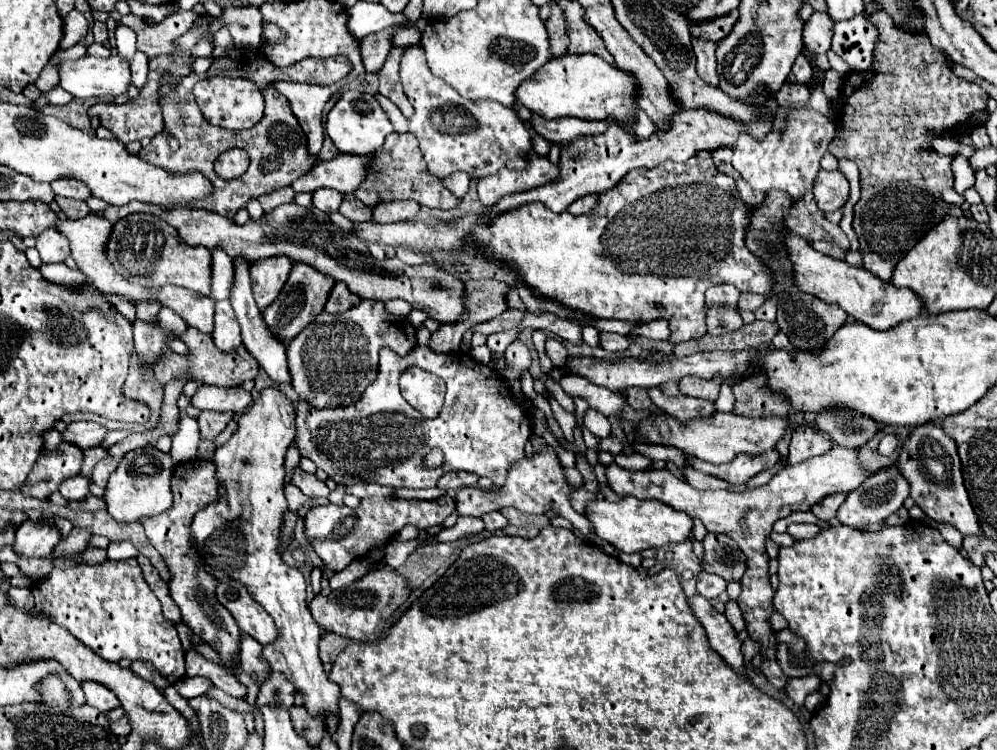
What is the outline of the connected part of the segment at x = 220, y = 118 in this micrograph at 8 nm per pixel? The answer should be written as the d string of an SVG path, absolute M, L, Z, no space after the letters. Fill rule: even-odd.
M205 77L193 87L197 105L203 117L217 127L223 129L249 129L261 119L261 111L265 109L265 99L255 81L245 77Z

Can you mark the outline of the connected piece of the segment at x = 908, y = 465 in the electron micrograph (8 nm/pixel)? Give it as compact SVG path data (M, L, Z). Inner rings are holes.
M935 421L915 427L911 435L903 441L903 447L897 459L897 467L911 483L911 497L925 511L925 515L929 515L935 521L951 523L963 535L979 535L981 527L971 507L969 495L963 487L963 475L959 465L961 465L961 459L959 459L955 441L951 441L951 437L947 437L943 433L943 427Z

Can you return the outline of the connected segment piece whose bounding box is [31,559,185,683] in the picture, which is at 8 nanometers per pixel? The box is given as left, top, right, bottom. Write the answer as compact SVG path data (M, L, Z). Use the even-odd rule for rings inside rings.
M123 559L123 561L105 561L101 565L85 565L79 563L71 569L53 569L49 577L37 581L31 587L35 595L35 609L31 613L51 617L57 625L67 627L81 643L91 647L99 657L107 661L121 661L123 657L141 659L155 665L167 681L177 683L185 675L185 651L181 647L177 629L171 621L167 621L161 613L161 603L155 593L149 589L141 575L141 567L137 559Z

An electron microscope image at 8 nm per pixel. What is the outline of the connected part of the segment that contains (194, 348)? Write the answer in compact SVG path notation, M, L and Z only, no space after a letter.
M195 327L185 329L181 341L187 345L187 355L177 355L177 353L173 353L171 349L163 349L161 359L159 359L157 365L155 365L155 377L157 377L161 383L167 383L167 381L171 381L173 377L185 377L185 373L191 373L191 379L201 379L203 383L209 383L209 385L235 387L235 385L241 385L241 383L247 381L247 379L255 379L255 377L257 377L259 363L255 361L255 357L251 357L251 355L247 353L247 349L243 349L243 345L239 345L239 349L233 349L233 351L223 353L223 351L213 343L213 337L211 337L211 335L205 335L205 333L201 333L199 329L195 329Z

